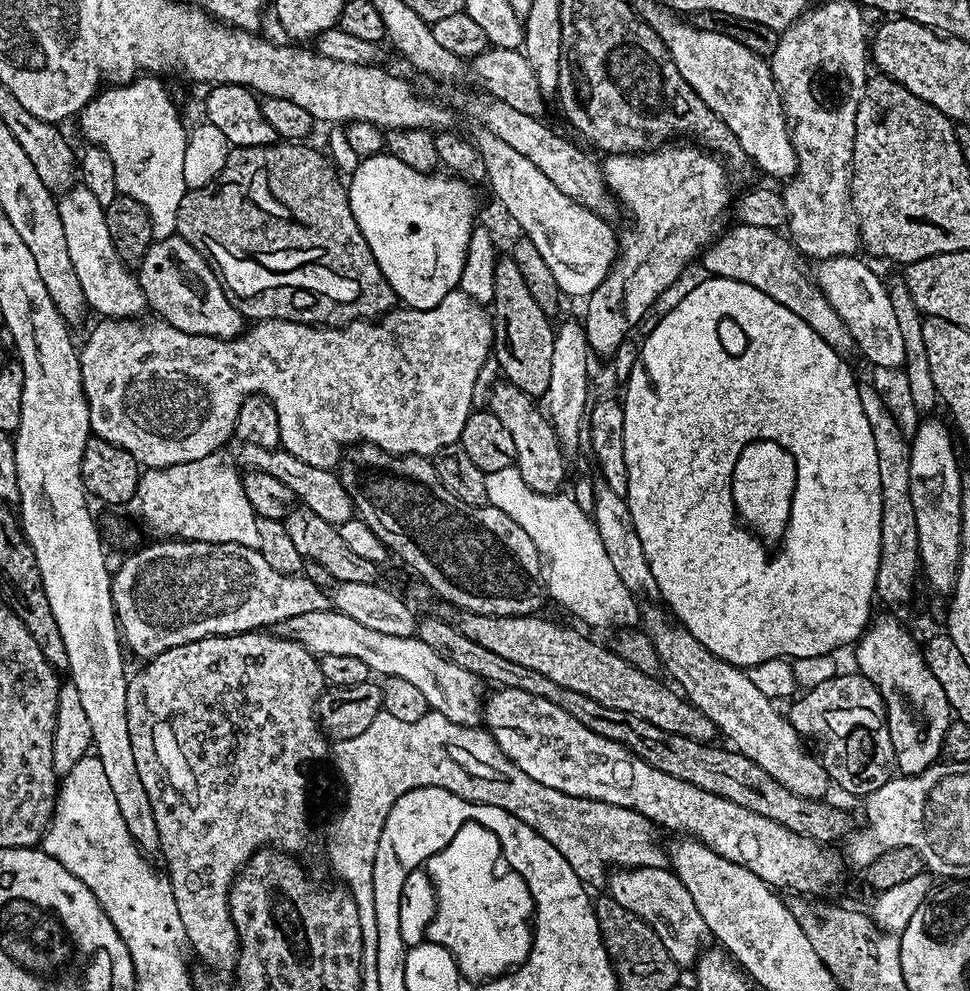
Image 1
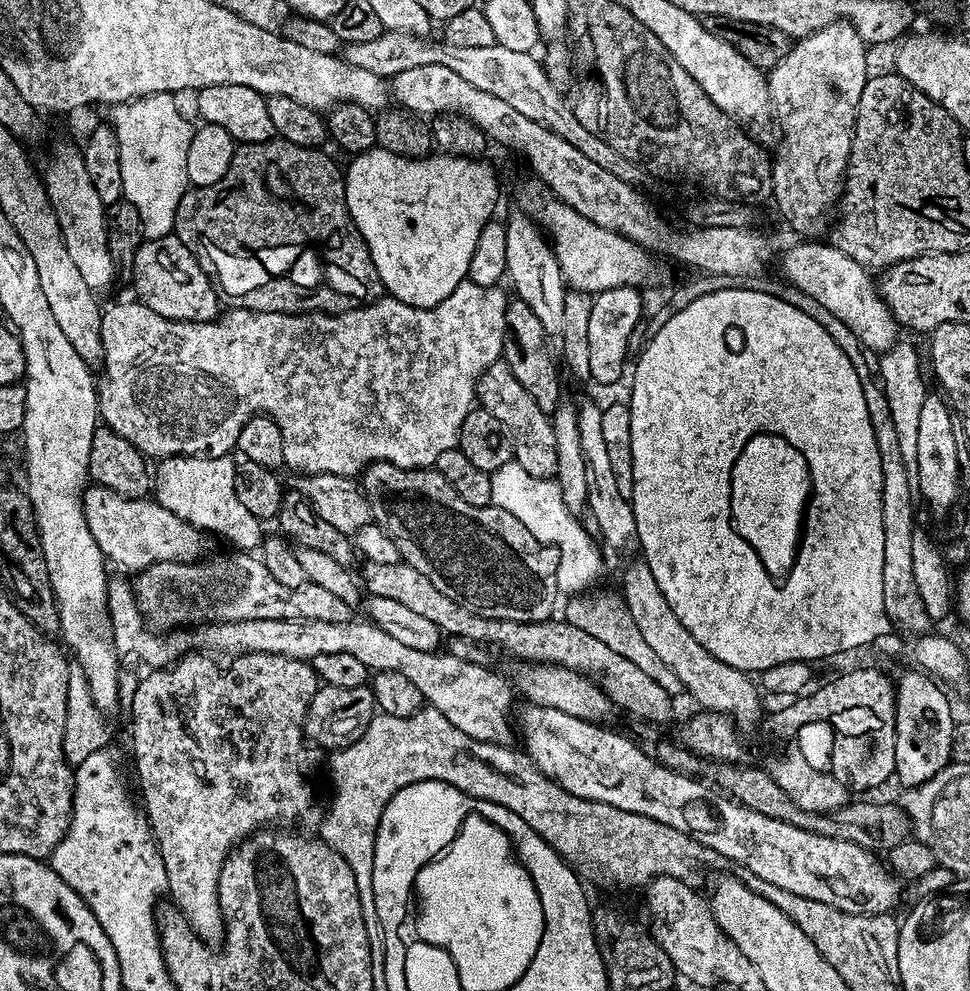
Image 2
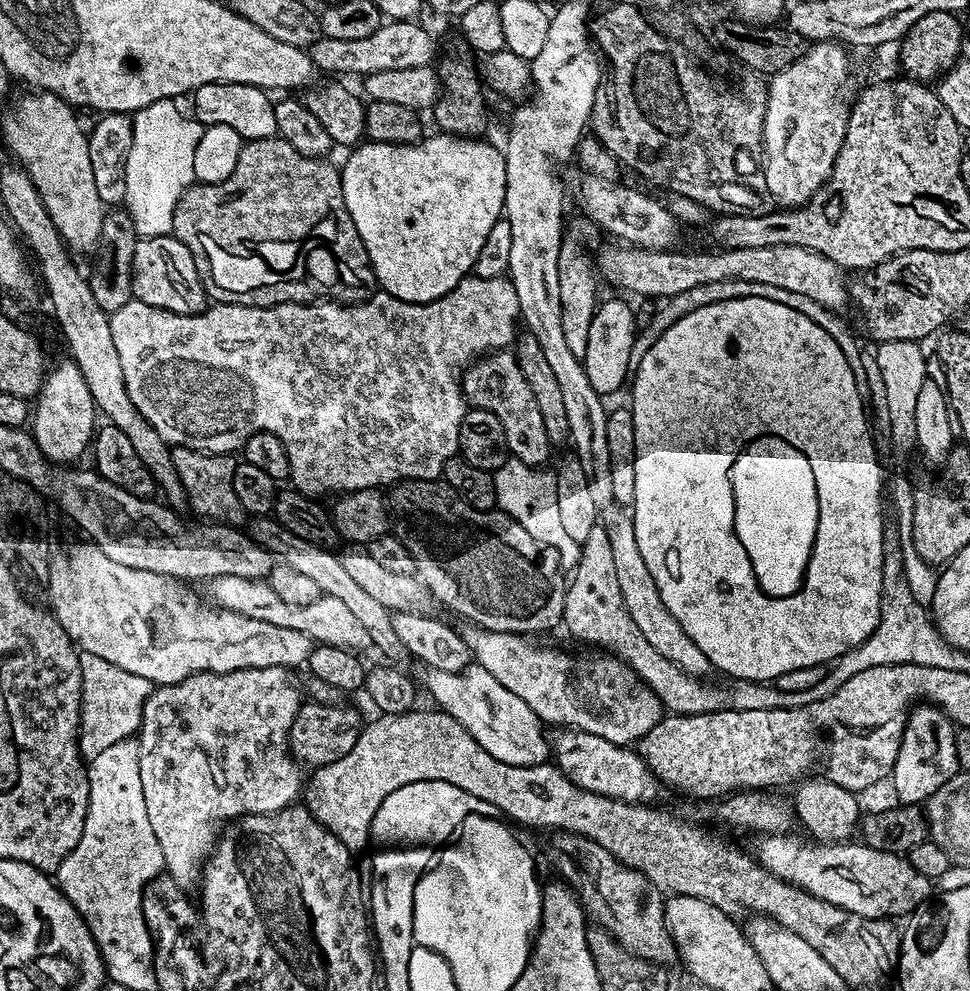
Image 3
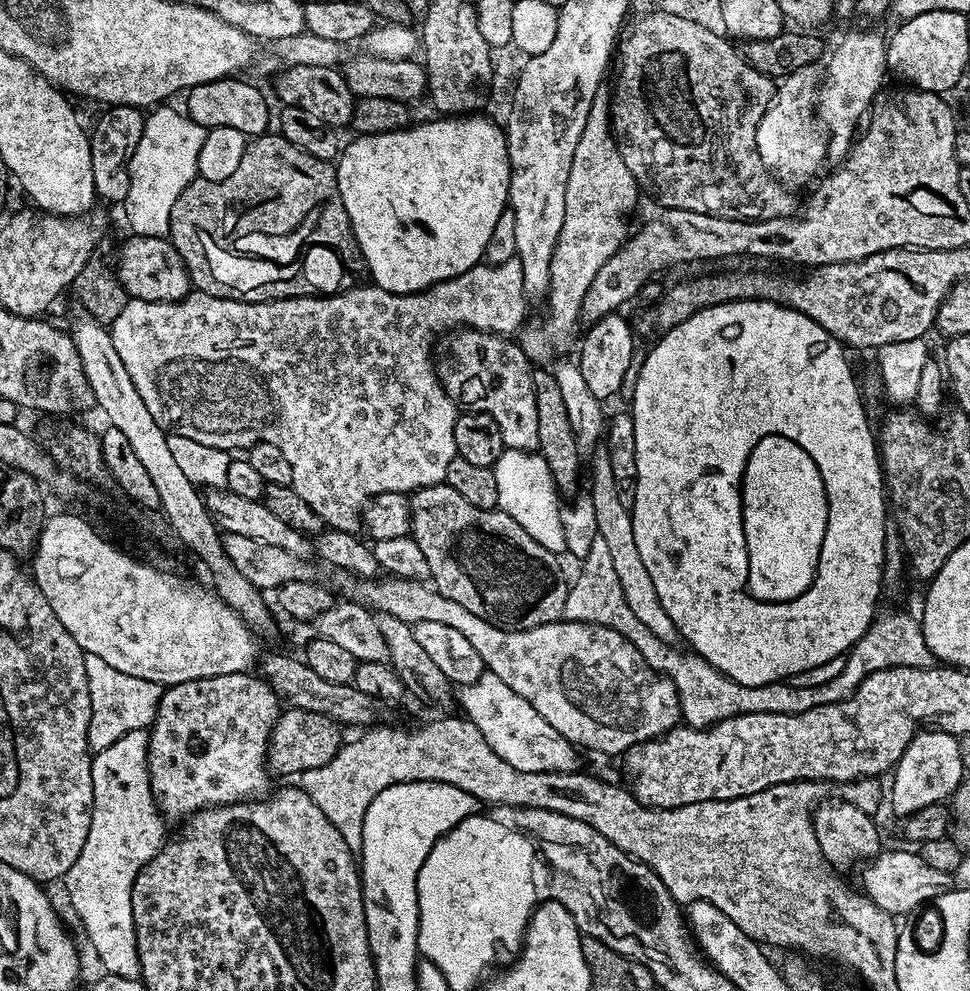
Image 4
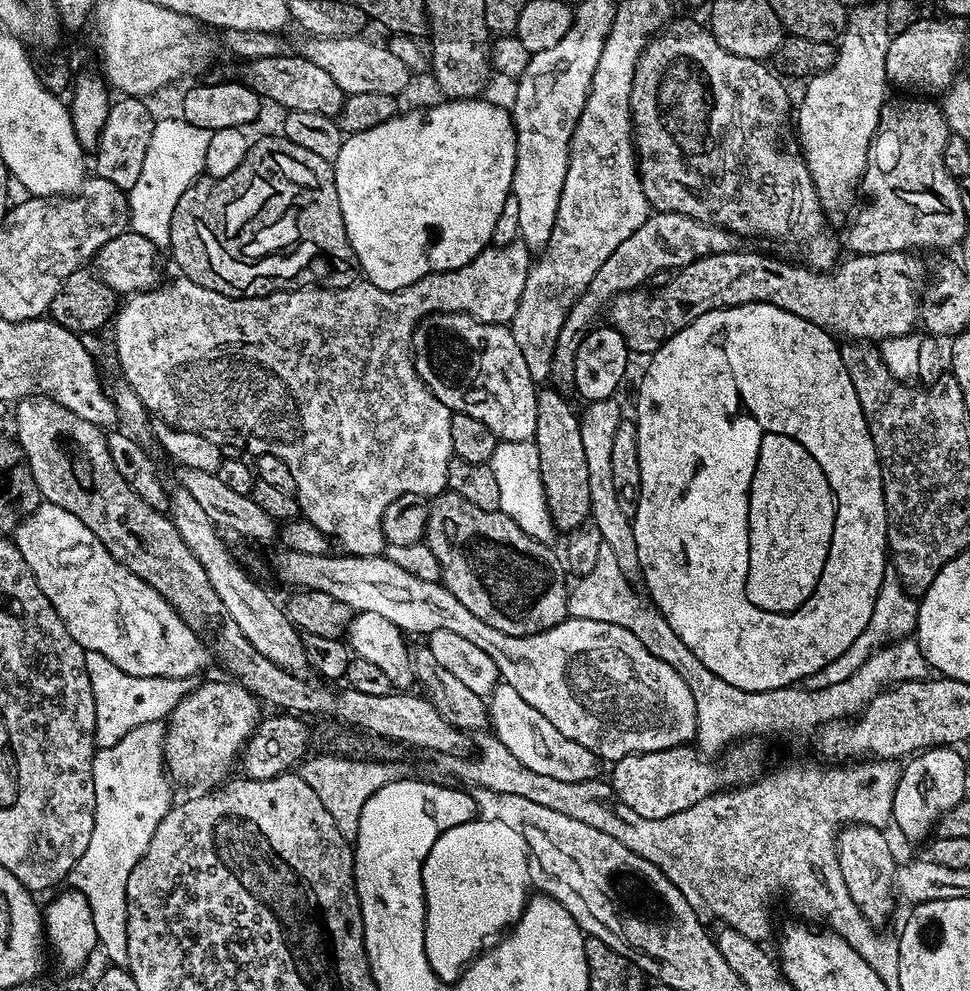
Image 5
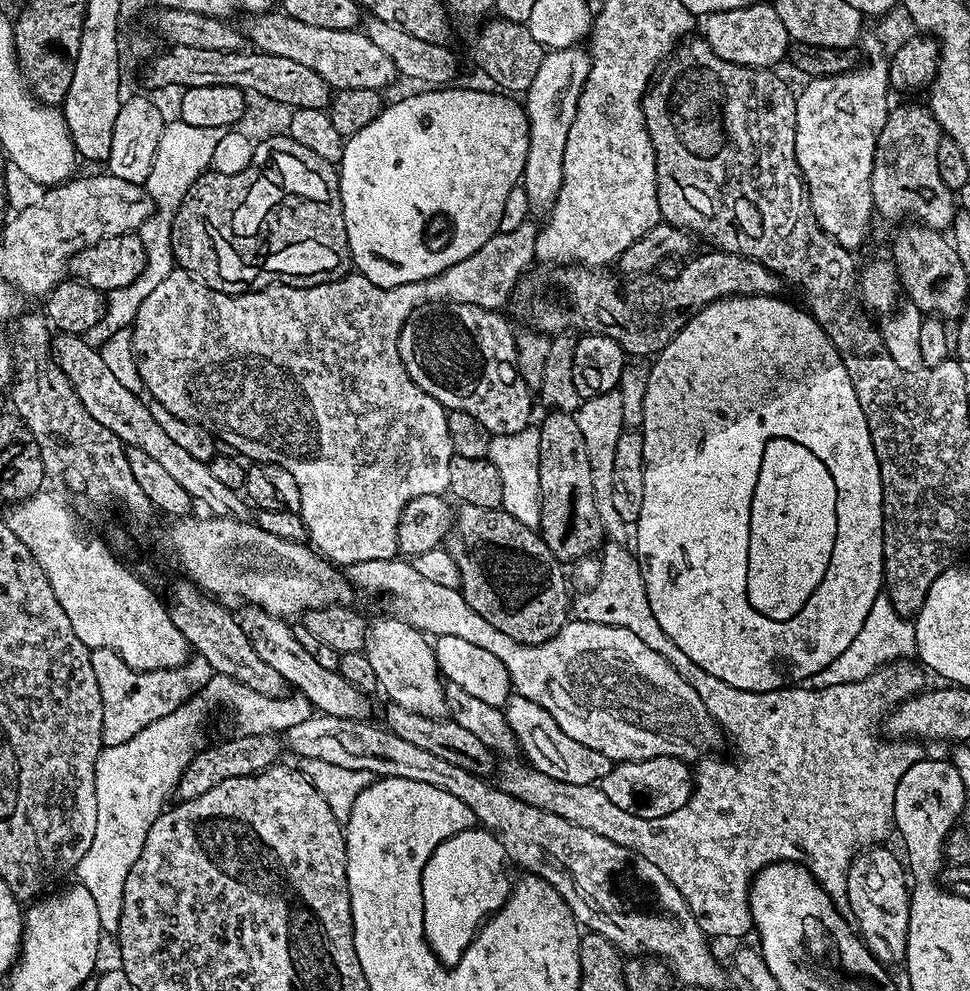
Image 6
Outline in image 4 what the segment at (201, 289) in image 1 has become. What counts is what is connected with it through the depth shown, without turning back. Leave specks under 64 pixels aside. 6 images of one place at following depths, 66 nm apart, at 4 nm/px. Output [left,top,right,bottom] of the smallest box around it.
[114,235,194,302]

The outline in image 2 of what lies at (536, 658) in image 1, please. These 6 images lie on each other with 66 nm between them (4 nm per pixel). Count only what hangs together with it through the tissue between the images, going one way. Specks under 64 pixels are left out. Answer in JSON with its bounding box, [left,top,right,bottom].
[362,562,672,724]

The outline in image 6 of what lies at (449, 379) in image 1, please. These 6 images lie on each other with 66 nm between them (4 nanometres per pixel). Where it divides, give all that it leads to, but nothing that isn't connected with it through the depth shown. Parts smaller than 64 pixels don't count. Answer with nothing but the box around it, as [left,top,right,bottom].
[132,222,537,566]

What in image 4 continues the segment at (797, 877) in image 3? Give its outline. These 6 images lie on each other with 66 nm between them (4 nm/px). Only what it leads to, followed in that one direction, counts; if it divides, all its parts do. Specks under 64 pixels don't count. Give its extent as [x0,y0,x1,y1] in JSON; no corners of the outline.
[860,851,953,914]

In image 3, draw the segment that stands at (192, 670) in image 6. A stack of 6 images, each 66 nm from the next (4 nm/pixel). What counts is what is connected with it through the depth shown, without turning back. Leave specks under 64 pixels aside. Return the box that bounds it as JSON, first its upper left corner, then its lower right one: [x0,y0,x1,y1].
[78,652,153,762]

